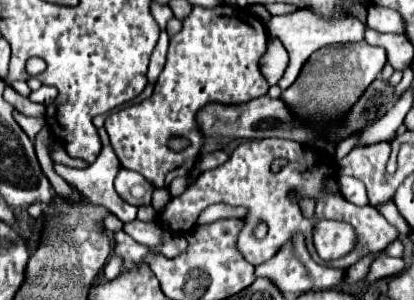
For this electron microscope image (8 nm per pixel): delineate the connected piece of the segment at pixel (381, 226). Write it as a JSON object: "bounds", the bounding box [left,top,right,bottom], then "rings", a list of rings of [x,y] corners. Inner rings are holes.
{"bounds":[160,139,398,269],"rings":[[[288,139],[246,141],[232,151],[230,159],[222,167],[202,173],[192,187],[188,187],[182,195],[172,197],[170,203],[160,211],[160,221],[166,221],[168,229],[176,235],[188,235],[196,227],[200,213],[210,205],[224,203],[232,207],[246,207],[248,213],[244,217],[244,227],[238,235],[238,251],[254,267],[272,259],[276,251],[280,251],[280,247],[288,243],[288,239],[292,239],[296,233],[302,233],[306,239],[306,247],[316,263],[336,269],[348,269],[362,257],[384,251],[384,247],[398,237],[398,231],[378,211],[374,211],[374,207],[352,205],[338,191],[330,191],[330,181],[334,181],[334,177],[336,165],[333,159],[313,147]],[[278,157],[284,157],[288,163],[280,173],[272,173],[270,163]],[[304,199],[316,201],[316,219],[340,219],[352,223],[352,227],[358,231],[360,245],[348,257],[330,263],[318,257],[312,245],[312,219],[304,219],[300,213],[300,201]],[[260,221],[268,223],[268,235],[264,239],[254,239],[252,231]]]}

